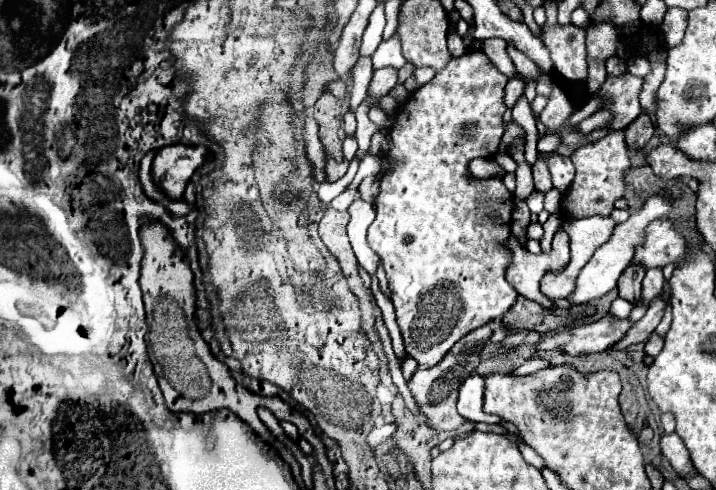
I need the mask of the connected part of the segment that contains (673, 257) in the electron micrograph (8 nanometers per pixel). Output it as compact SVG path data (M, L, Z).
M654 220L646 230L646 242L636 248L634 260L636 264L644 264L646 268L664 268L670 262L680 260L688 252L688 242L670 220Z

